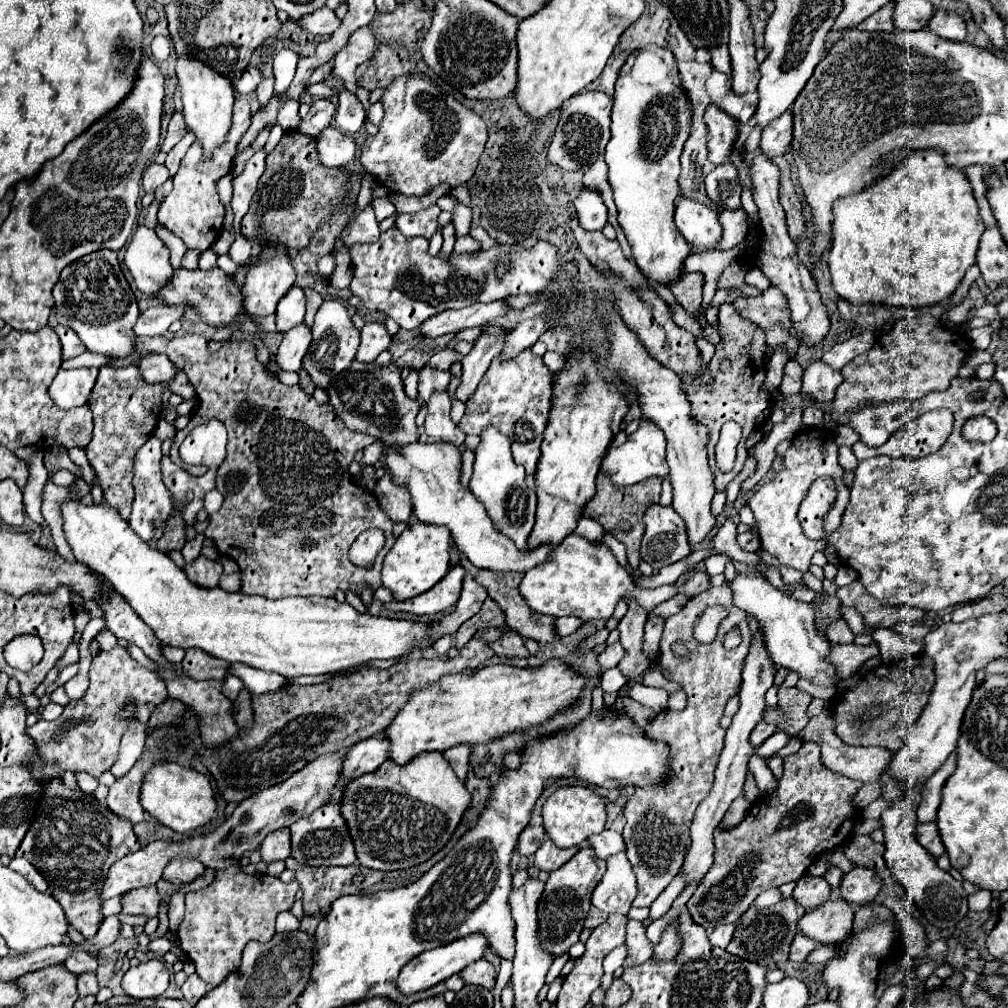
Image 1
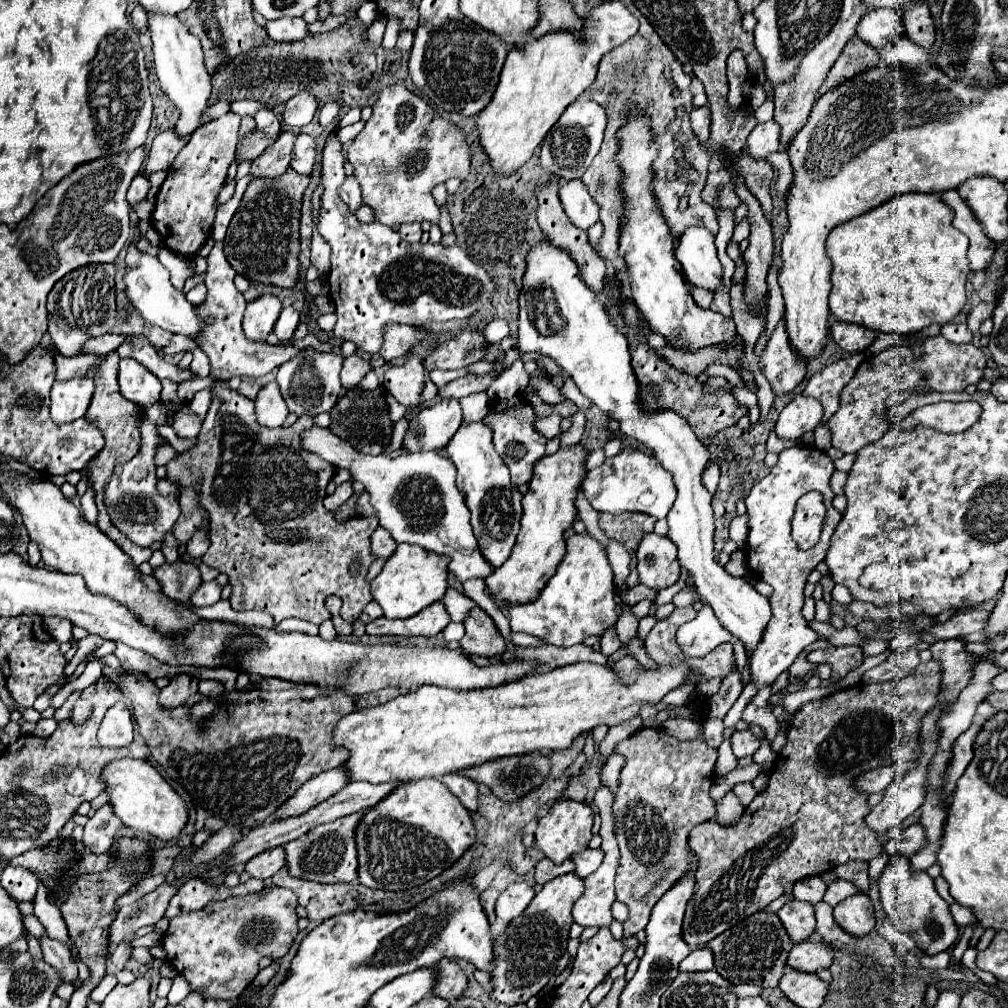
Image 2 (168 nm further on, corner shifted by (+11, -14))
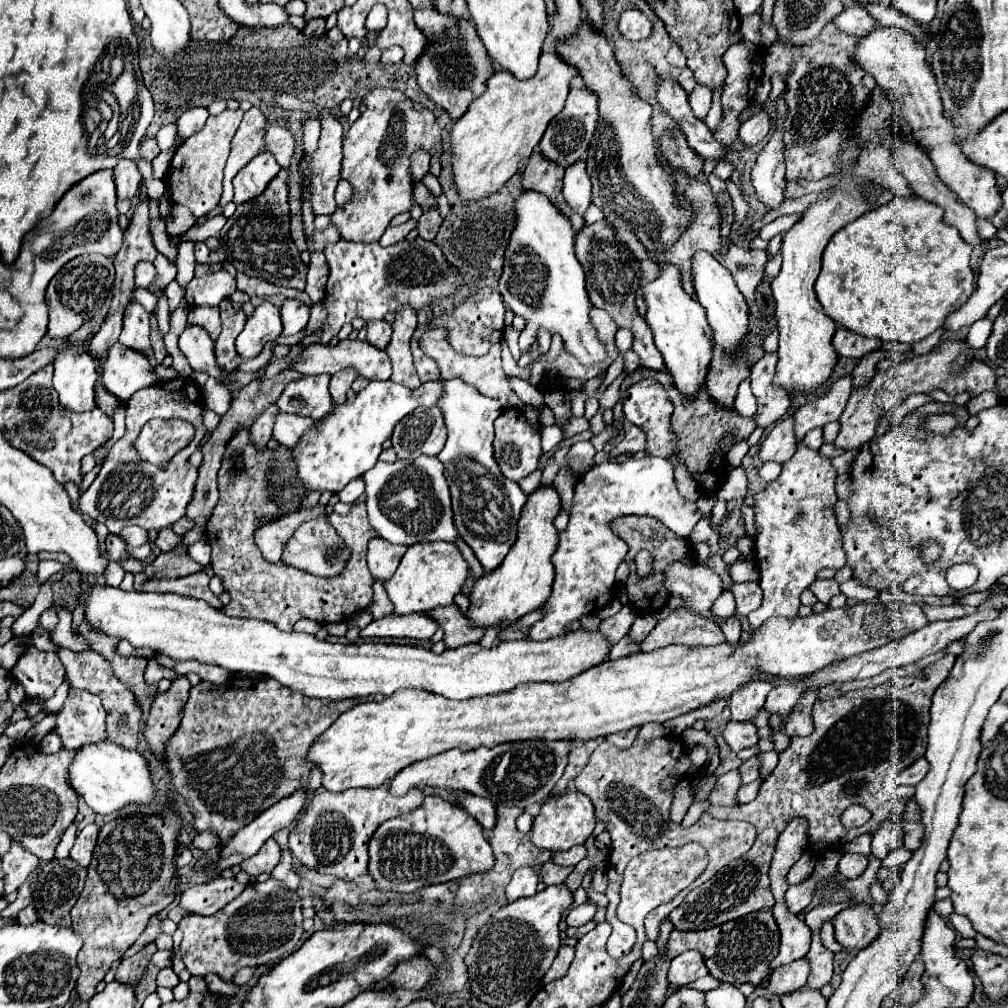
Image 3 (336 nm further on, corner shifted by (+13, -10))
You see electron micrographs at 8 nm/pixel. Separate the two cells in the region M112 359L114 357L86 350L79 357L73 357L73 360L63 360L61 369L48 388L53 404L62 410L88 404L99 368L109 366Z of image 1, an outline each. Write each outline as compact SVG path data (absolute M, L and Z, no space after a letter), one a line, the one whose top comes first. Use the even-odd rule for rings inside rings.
M86 350L85 353L82 353L79 357L73 357L73 360L63 360L61 368L102 368L104 366L109 366L112 359L114 359L114 357L91 353Z
M97 367L59 369L48 388L53 404L62 410L88 404L98 374Z

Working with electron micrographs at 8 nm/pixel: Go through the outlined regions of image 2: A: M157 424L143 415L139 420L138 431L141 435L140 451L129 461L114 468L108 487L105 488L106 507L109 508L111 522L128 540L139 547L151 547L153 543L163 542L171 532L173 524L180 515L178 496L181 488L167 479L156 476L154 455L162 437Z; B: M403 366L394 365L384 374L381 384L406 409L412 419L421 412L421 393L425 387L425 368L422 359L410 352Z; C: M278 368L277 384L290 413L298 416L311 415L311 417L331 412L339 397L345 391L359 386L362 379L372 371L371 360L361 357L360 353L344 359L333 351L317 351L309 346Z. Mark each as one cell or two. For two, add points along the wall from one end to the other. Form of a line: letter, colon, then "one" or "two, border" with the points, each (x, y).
A: two, border (158, 480), (155, 485), (156, 490), (160, 494), (172, 494), (176, 497)
B: one
C: two, border (344, 359), (340, 368), (339, 380), (345, 390)

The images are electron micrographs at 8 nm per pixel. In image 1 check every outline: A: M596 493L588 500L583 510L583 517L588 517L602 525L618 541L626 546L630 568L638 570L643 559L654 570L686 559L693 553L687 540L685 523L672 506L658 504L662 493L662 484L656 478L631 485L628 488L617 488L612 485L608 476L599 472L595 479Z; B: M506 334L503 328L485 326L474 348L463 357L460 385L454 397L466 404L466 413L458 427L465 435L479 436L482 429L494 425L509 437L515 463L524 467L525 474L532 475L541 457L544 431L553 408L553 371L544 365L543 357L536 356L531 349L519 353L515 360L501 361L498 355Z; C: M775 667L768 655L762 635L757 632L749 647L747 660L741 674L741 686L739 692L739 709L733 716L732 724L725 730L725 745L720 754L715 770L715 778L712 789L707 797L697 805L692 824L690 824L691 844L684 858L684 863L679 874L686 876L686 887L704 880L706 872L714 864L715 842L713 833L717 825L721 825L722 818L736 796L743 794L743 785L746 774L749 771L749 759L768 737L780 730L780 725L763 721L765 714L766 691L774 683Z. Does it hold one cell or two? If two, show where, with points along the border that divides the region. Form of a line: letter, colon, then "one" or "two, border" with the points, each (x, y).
A: two, border (657, 504), (653, 504), (643, 514), (644, 531), (640, 541), (641, 558)
B: two, border (497, 356), (490, 362), (466, 404)
C: two, border (762, 720), (753, 727), (749, 735), (749, 742), (755, 748)

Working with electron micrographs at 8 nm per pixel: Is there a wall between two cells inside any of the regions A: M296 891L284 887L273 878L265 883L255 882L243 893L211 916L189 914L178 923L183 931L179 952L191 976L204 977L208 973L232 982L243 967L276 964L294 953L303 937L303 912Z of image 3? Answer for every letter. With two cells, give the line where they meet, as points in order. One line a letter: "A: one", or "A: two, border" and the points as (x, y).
A: one

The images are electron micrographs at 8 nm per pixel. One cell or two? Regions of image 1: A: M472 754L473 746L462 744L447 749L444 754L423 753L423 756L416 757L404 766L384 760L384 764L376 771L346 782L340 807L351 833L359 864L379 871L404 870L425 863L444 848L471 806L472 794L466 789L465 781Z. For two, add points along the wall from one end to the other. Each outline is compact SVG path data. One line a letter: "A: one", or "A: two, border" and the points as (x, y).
A: two, border (443, 754), (451, 769), (464, 782)

